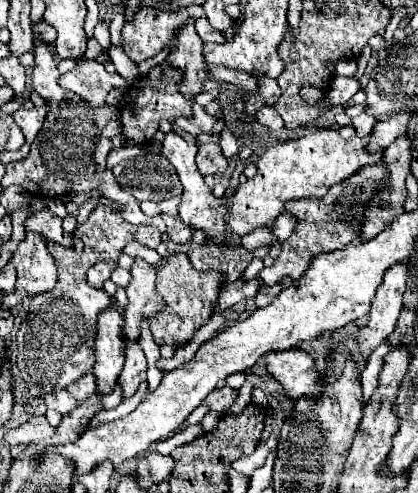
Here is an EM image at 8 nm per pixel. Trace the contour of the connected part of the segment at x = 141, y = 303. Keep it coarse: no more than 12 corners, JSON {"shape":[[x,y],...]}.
{"shape":[[141,258],[131,268],[123,334],[139,340],[139,324],[161,312],[155,268]]}

